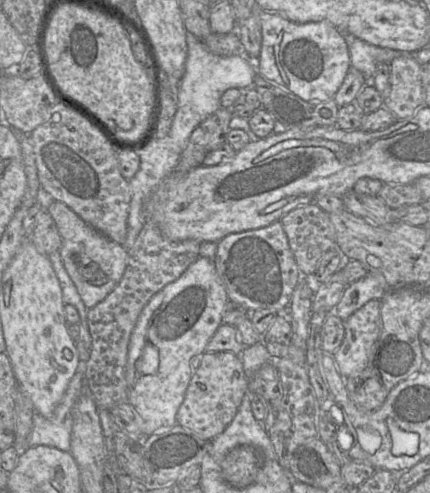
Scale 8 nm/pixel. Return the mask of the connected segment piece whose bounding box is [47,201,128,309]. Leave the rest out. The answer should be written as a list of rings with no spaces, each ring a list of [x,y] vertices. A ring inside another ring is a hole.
[[[54,201],[48,208],[61,235],[59,250],[65,269],[75,284],[78,293],[90,309],[101,302],[120,282],[127,266],[127,250],[88,225],[65,203]]]

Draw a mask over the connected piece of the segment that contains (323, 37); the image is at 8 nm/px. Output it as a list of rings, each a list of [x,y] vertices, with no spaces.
[[[260,9],[262,41],[256,71],[269,81],[312,102],[334,98],[350,67],[350,54],[343,34],[329,21],[294,23]]]

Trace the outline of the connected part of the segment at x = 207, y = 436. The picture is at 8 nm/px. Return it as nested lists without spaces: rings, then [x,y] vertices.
[[[204,352],[187,387],[177,415],[177,424],[194,432],[199,438],[212,441],[235,417],[248,393],[248,382],[240,355],[232,352]]]

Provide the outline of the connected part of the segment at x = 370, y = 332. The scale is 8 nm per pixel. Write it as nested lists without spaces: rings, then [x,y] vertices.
[[[368,301],[345,322],[345,335],[333,354],[337,368],[346,380],[368,365],[381,331],[381,301]]]

